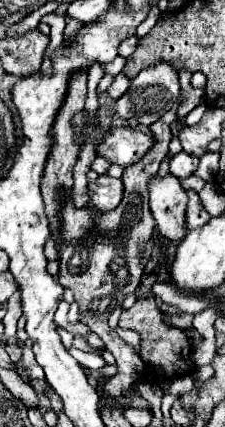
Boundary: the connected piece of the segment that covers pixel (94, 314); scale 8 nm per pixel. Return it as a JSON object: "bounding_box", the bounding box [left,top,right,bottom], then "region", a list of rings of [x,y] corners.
{"bounding_box":[57,105,177,405],"region":[[[177,105],[163,115],[159,121],[155,121],[149,129],[155,137],[155,147],[151,147],[147,151],[147,155],[143,159],[139,159],[135,165],[125,167],[123,171],[123,199],[121,203],[109,211],[103,213],[97,219],[97,229],[93,231],[93,235],[85,241],[81,241],[81,245],[69,245],[61,249],[59,255],[59,275],[57,281],[65,287],[71,289],[75,295],[75,301],[79,305],[81,311],[81,323],[85,323],[93,333],[97,333],[103,343],[105,349],[113,353],[113,357],[117,359],[117,373],[105,381],[103,385],[103,393],[101,393],[101,401],[109,403],[109,405],[121,405],[123,403],[123,393],[127,389],[133,387],[133,383],[141,377],[145,363],[141,361],[141,357],[137,355],[137,351],[127,345],[109,325],[107,319],[111,315],[113,309],[121,307],[125,297],[131,295],[137,285],[141,283],[141,275],[143,275],[143,261],[141,261],[141,249],[145,245],[145,241],[151,239],[151,233],[155,229],[153,225],[153,215],[149,213],[149,193],[147,193],[147,181],[151,175],[157,173],[161,159],[167,155],[169,151],[169,143],[171,143],[171,129],[169,125],[177,119]]]}

